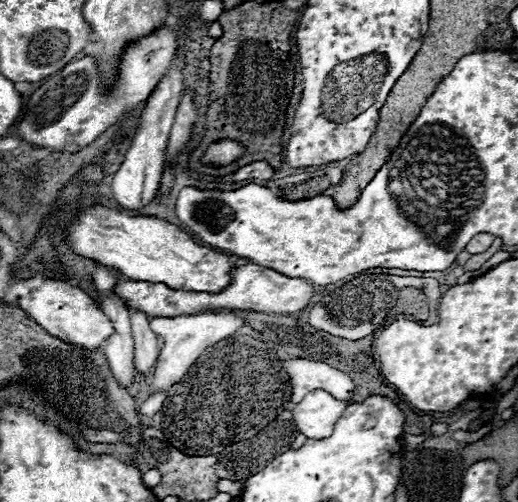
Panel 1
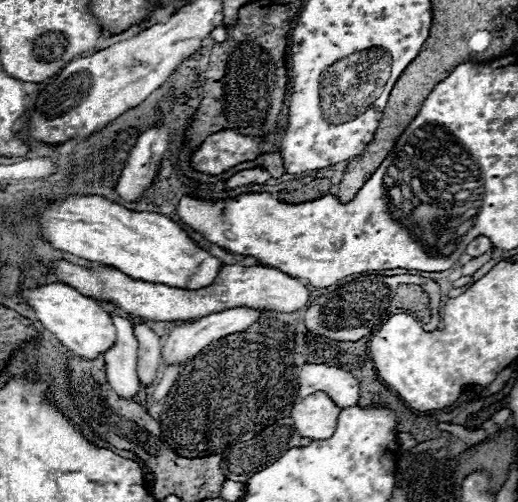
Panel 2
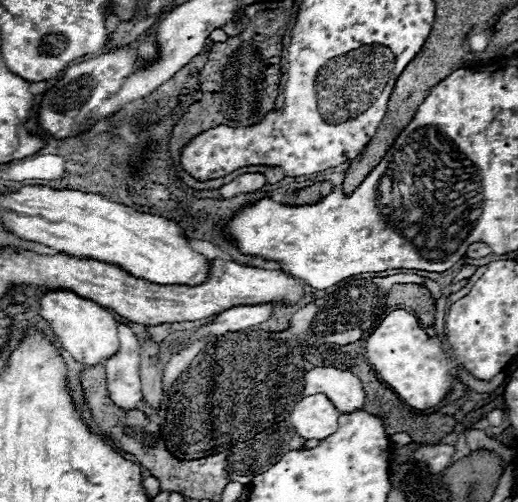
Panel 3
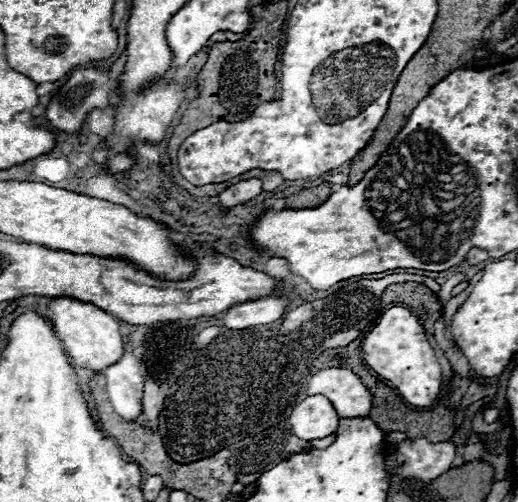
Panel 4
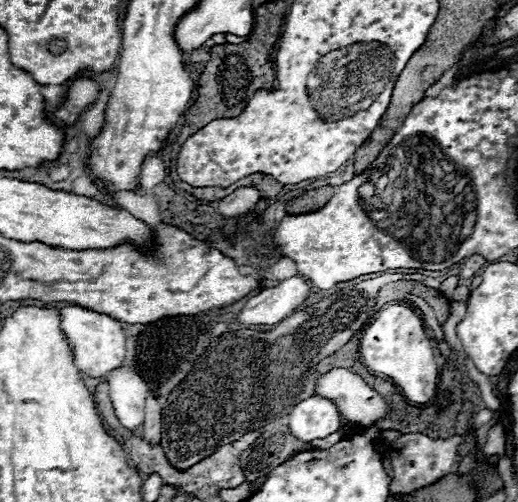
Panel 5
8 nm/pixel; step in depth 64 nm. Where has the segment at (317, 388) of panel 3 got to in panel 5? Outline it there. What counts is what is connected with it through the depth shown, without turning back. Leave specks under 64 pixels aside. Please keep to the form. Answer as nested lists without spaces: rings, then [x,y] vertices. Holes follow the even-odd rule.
[[[334,368],[316,380],[320,396],[334,400],[342,416],[372,428],[390,414],[390,404],[382,394],[372,390],[358,374],[346,368]]]

